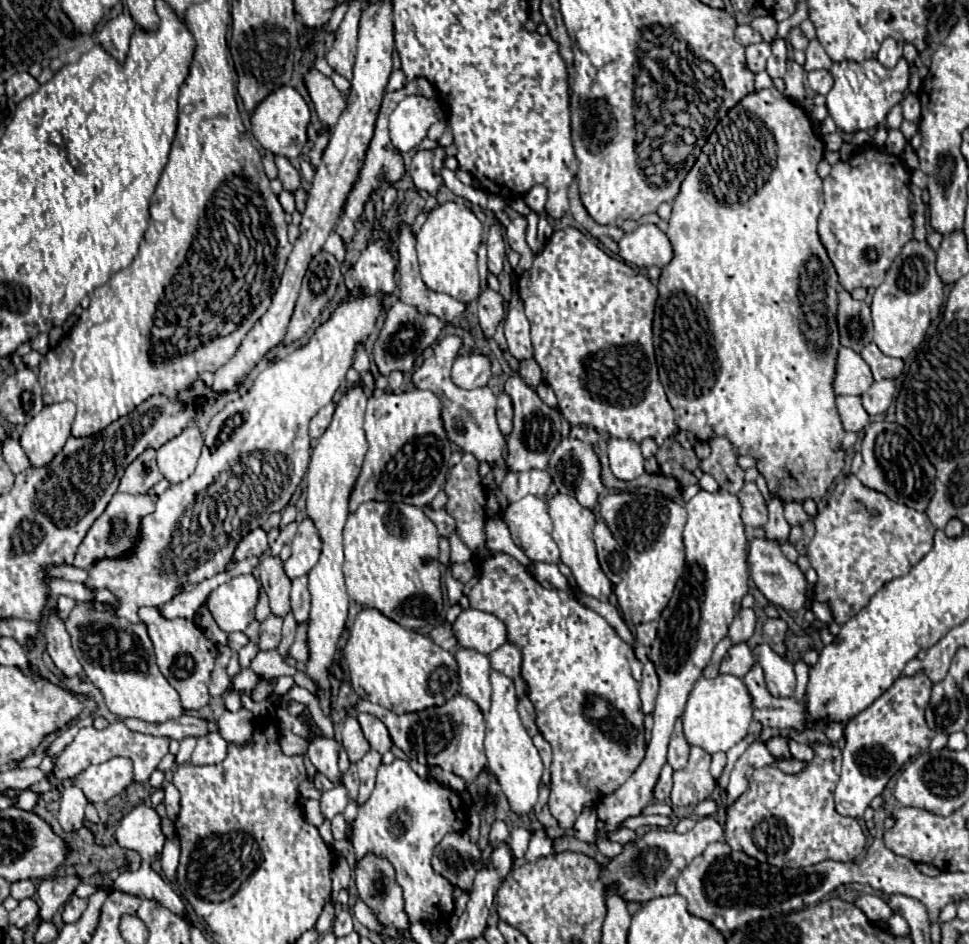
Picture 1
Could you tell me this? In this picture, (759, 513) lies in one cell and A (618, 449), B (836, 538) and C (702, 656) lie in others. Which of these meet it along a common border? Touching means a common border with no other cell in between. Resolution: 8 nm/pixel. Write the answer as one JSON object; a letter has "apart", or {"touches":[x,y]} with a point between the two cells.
{"A":"apart","B":"apart","C":{"touches":[740,512]}}

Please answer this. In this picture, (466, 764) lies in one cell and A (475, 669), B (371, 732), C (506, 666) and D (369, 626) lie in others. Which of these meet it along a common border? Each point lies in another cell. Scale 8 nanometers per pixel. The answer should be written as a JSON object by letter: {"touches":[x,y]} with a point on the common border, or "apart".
{"A":{"touches":[474,702]},"B":{"touches":[382,723]},"C":"apart","D":{"touches":[408,712]}}

